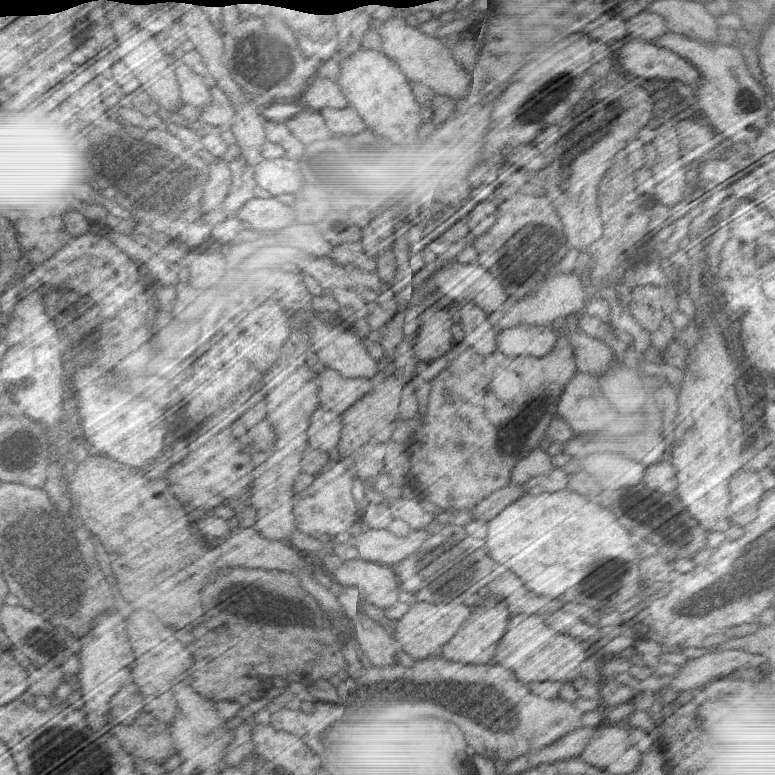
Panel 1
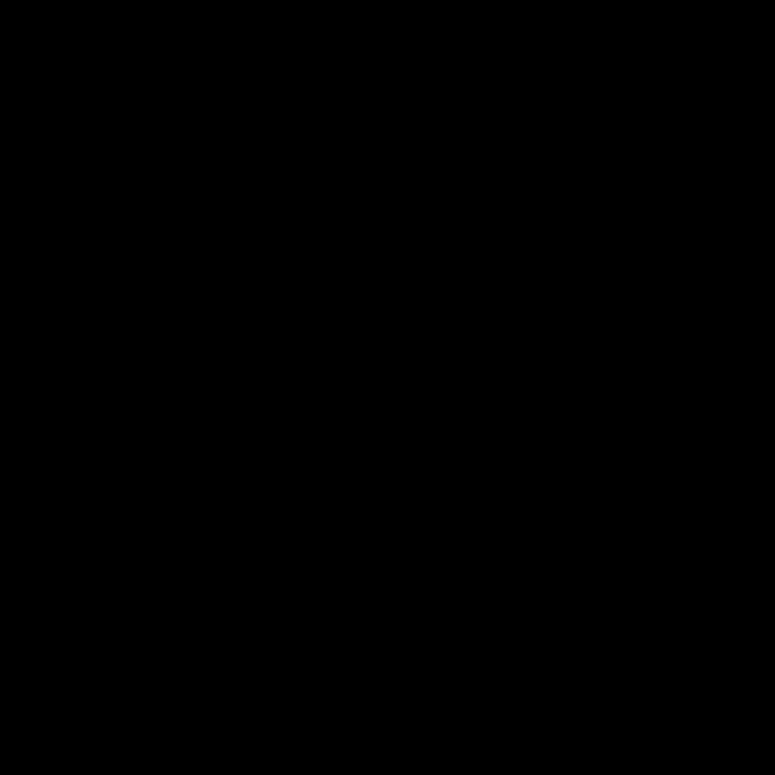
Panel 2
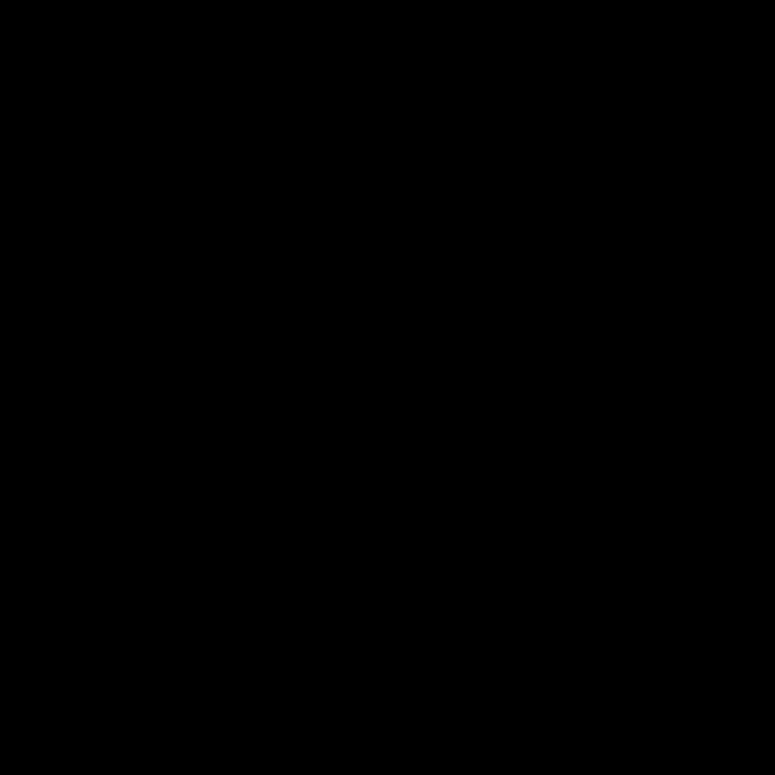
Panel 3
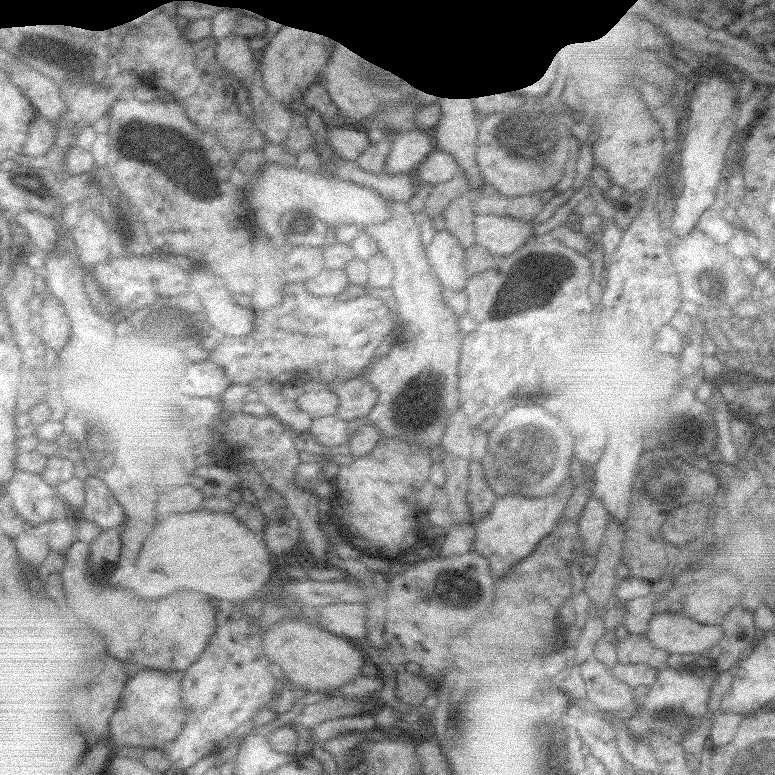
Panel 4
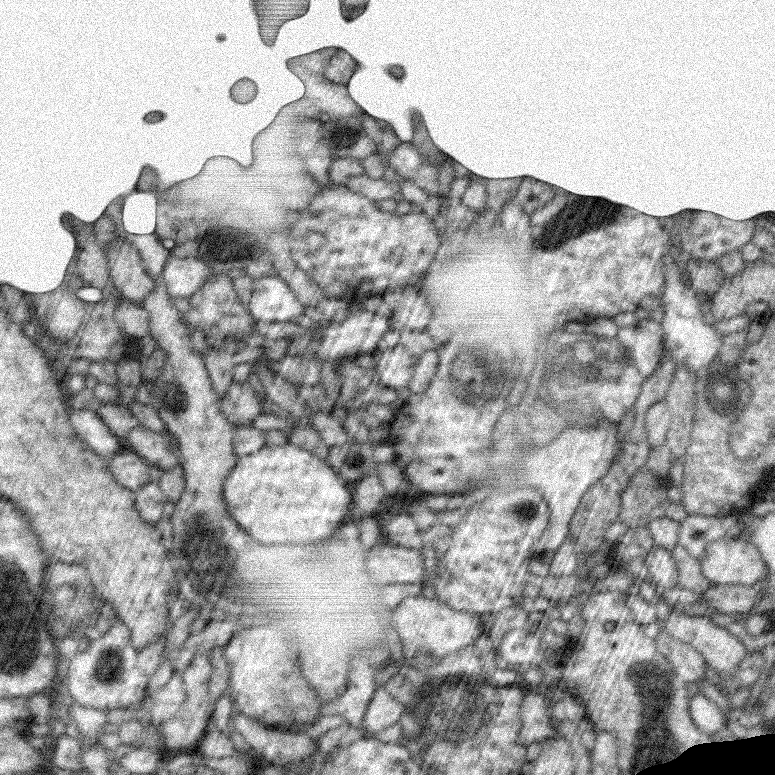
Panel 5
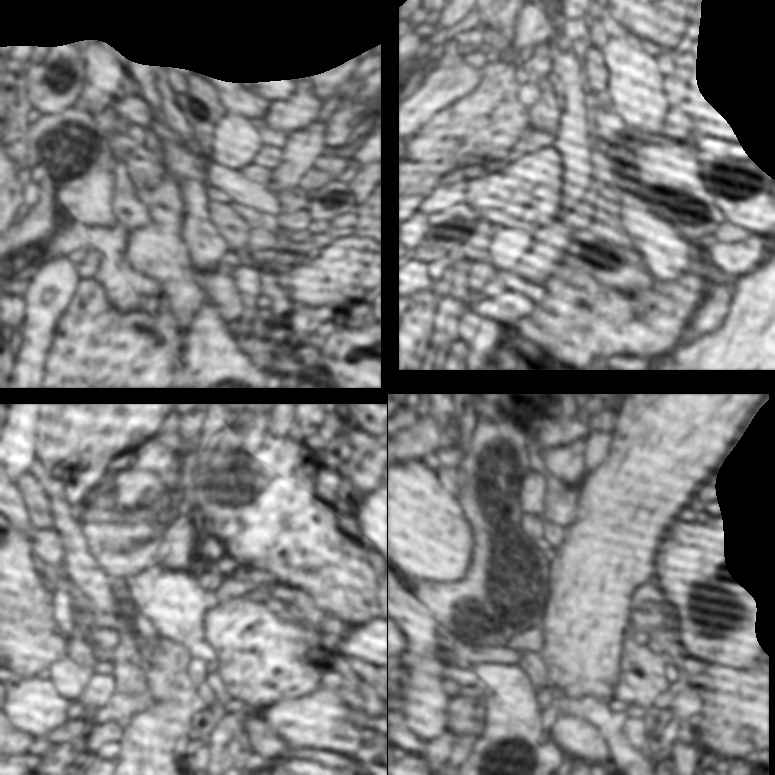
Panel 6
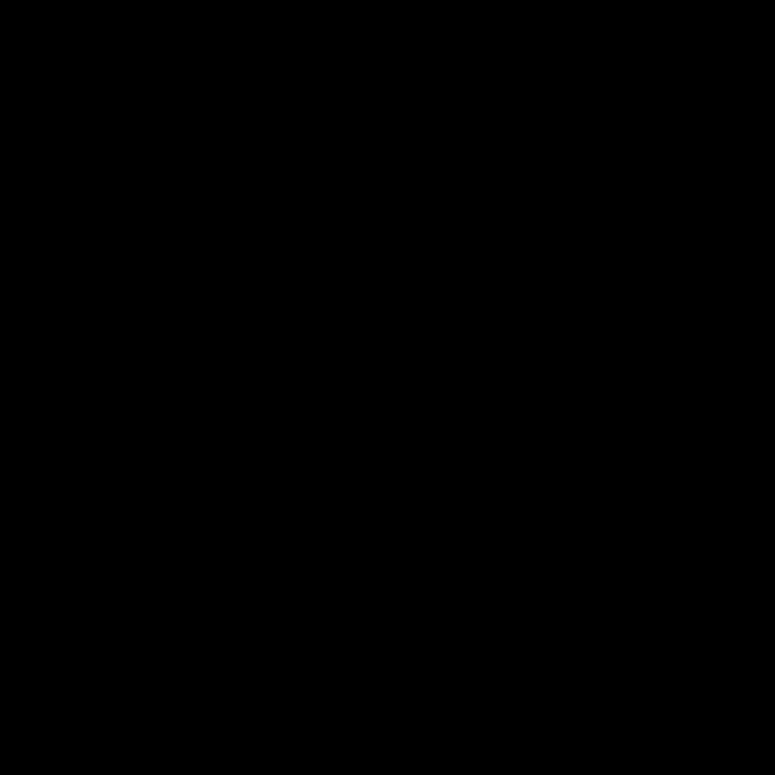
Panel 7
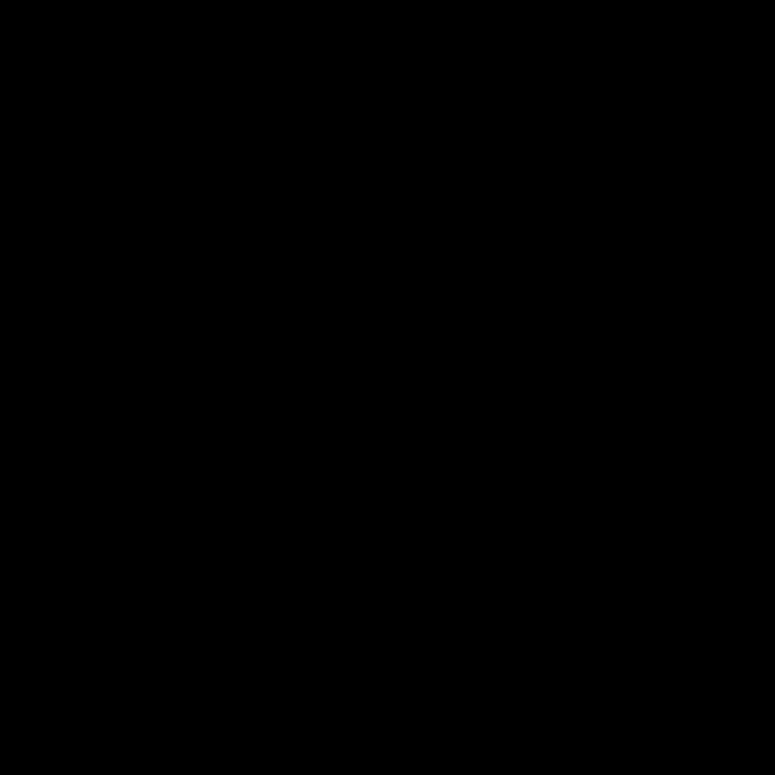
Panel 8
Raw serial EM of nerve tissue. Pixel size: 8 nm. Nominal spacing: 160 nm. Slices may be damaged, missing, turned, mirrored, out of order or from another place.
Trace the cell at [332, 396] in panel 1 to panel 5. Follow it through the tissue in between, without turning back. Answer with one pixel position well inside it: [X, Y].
[407, 307]

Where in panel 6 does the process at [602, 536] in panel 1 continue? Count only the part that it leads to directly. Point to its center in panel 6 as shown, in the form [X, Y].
[416, 523]

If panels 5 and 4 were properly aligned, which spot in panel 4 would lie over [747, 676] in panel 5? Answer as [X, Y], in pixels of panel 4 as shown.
[670, 737]

